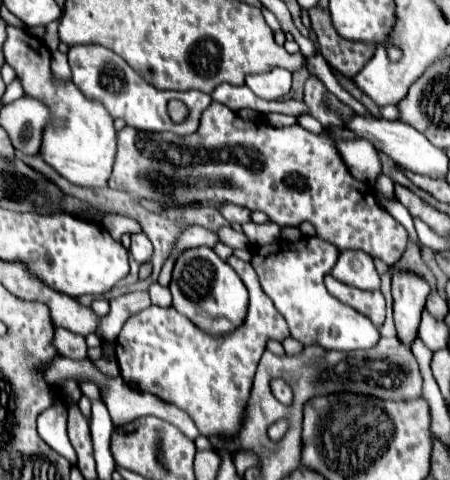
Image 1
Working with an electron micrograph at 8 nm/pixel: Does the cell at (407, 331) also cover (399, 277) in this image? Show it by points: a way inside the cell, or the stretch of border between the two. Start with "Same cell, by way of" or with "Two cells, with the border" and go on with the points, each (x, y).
Same cell, by way of (406, 294)

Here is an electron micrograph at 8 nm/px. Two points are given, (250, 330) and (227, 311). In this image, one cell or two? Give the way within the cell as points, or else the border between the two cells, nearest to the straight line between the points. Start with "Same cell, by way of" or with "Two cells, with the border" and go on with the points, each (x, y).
Two cells, with the border (211, 334), (229, 334), (245, 322), (246, 312), (248, 312), (249, 293)

